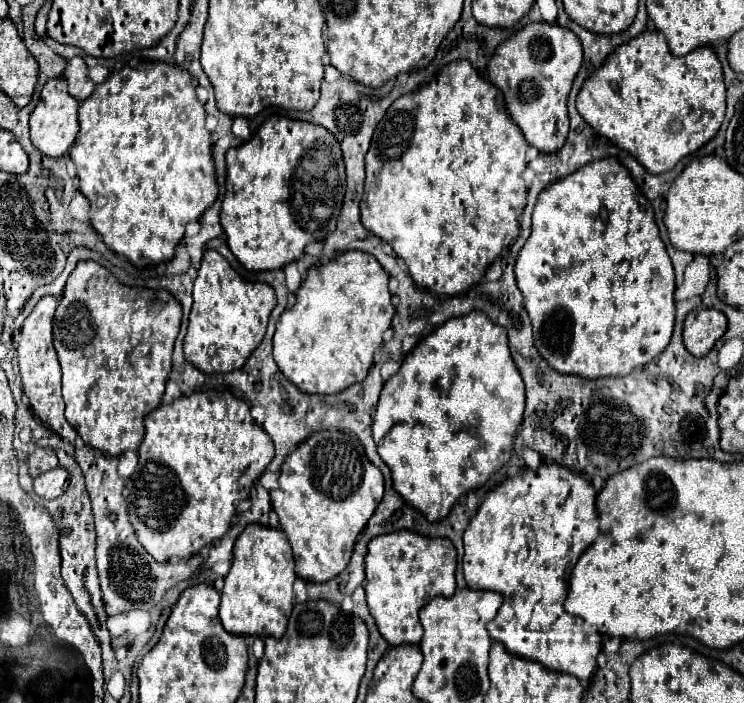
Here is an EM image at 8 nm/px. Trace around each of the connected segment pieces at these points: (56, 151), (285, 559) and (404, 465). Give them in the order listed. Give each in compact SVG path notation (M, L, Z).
M52 78L44 84L40 100L30 114L30 140L42 154L56 158L64 156L70 150L78 134L78 106L80 102L68 94L68 84L64 82L64 78Z
M262 524L246 526L234 544L232 568L224 578L220 602L222 626L230 634L282 638L288 624L288 614L294 604L294 580L294 556L284 530Z
M470 312L466 316L458 316L458 318L450 318L446 324L442 324L440 328L436 328L428 338L420 340L410 354L406 354L406 358L400 364L400 370L384 384L378 406L376 406L376 414L374 414L374 442L378 448L380 458L386 462L386 466L392 472L392 480L394 480L394 490L416 510L420 510L430 522L442 520L450 508L454 506L454 502L464 496L468 490L476 490L480 488L490 474L494 474L498 468L502 468L508 458L510 458L510 450L512 450L512 442L514 442L514 434L522 422L522 412L524 412L524 382L522 376L512 360L510 348L508 348L508 334L506 328L494 324L486 314L482 312Z

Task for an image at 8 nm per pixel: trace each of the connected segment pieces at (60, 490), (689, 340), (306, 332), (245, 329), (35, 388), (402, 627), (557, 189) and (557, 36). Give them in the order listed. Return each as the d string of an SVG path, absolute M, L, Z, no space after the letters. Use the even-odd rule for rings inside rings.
M58 466L56 470L44 472L34 480L34 492L46 500L54 500L62 496L66 488L68 488L68 472L62 466Z
M696 308L684 322L684 346L694 356L704 356L712 350L718 338L726 332L728 320L720 310Z
M342 252L326 264L314 264L296 292L296 304L282 312L274 334L274 360L280 372L300 390L310 394L336 394L366 378L382 334L390 328L394 306L388 290L390 276L380 262L364 252Z
M206 250L198 278L194 280L194 306L190 312L190 324L184 338L186 360L202 372L232 372L240 368L266 334L266 324L272 308L276 306L276 294L270 284L246 282L222 254ZM214 346L216 354L210 358L208 348Z
M44 296L32 310L32 314L26 318L22 332L20 332L20 346L16 350L18 362L20 362L20 376L22 376L22 390L28 396L30 408L36 418L40 418L48 428L52 428L64 442L74 442L76 432L68 426L64 418L64 400L60 394L60 378L62 370L56 358L56 350L52 344L52 318L56 312L56 300L54 296Z
M400 530L390 534L374 536L368 544L366 556L366 602L372 618L384 640L390 646L398 644L418 644L422 638L422 624L418 610L428 604L432 596L452 596L456 592L456 548L446 538L428 538L412 530Z
M604 158L604 160L588 162L588 166L582 166L574 174L568 174L568 176L552 182L550 186L546 186L540 192L540 198L538 198L538 202L534 206L534 214L532 214L532 232L520 250L514 272L516 272L518 288L524 294L524 308L532 320L534 344L536 344L538 352L548 360L548 364L558 372L574 374L574 376L588 378L588 380L604 378L604 376L626 376L626 374L630 374L630 370L634 370L638 366L646 366L670 342L672 328L674 328L674 290L676 290L672 262L668 258L664 242L660 240L660 232L654 222L652 204L640 192L640 188L632 180L632 174L624 168L624 164L618 158Z
M530 22L504 40L488 62L488 80L502 90L506 110L520 126L526 142L540 152L556 152L568 134L566 100L582 64L582 46L576 34L556 22Z

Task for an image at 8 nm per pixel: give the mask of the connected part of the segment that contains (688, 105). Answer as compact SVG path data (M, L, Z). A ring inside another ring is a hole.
M642 32L624 46L618 46L600 70L590 76L576 98L576 108L582 118L602 136L628 150L650 174L662 174L672 170L684 156L696 152L718 132L726 112L726 86L722 78L722 64L714 54L713 45L700 46L688 52L684 58L672 56L664 34Z

